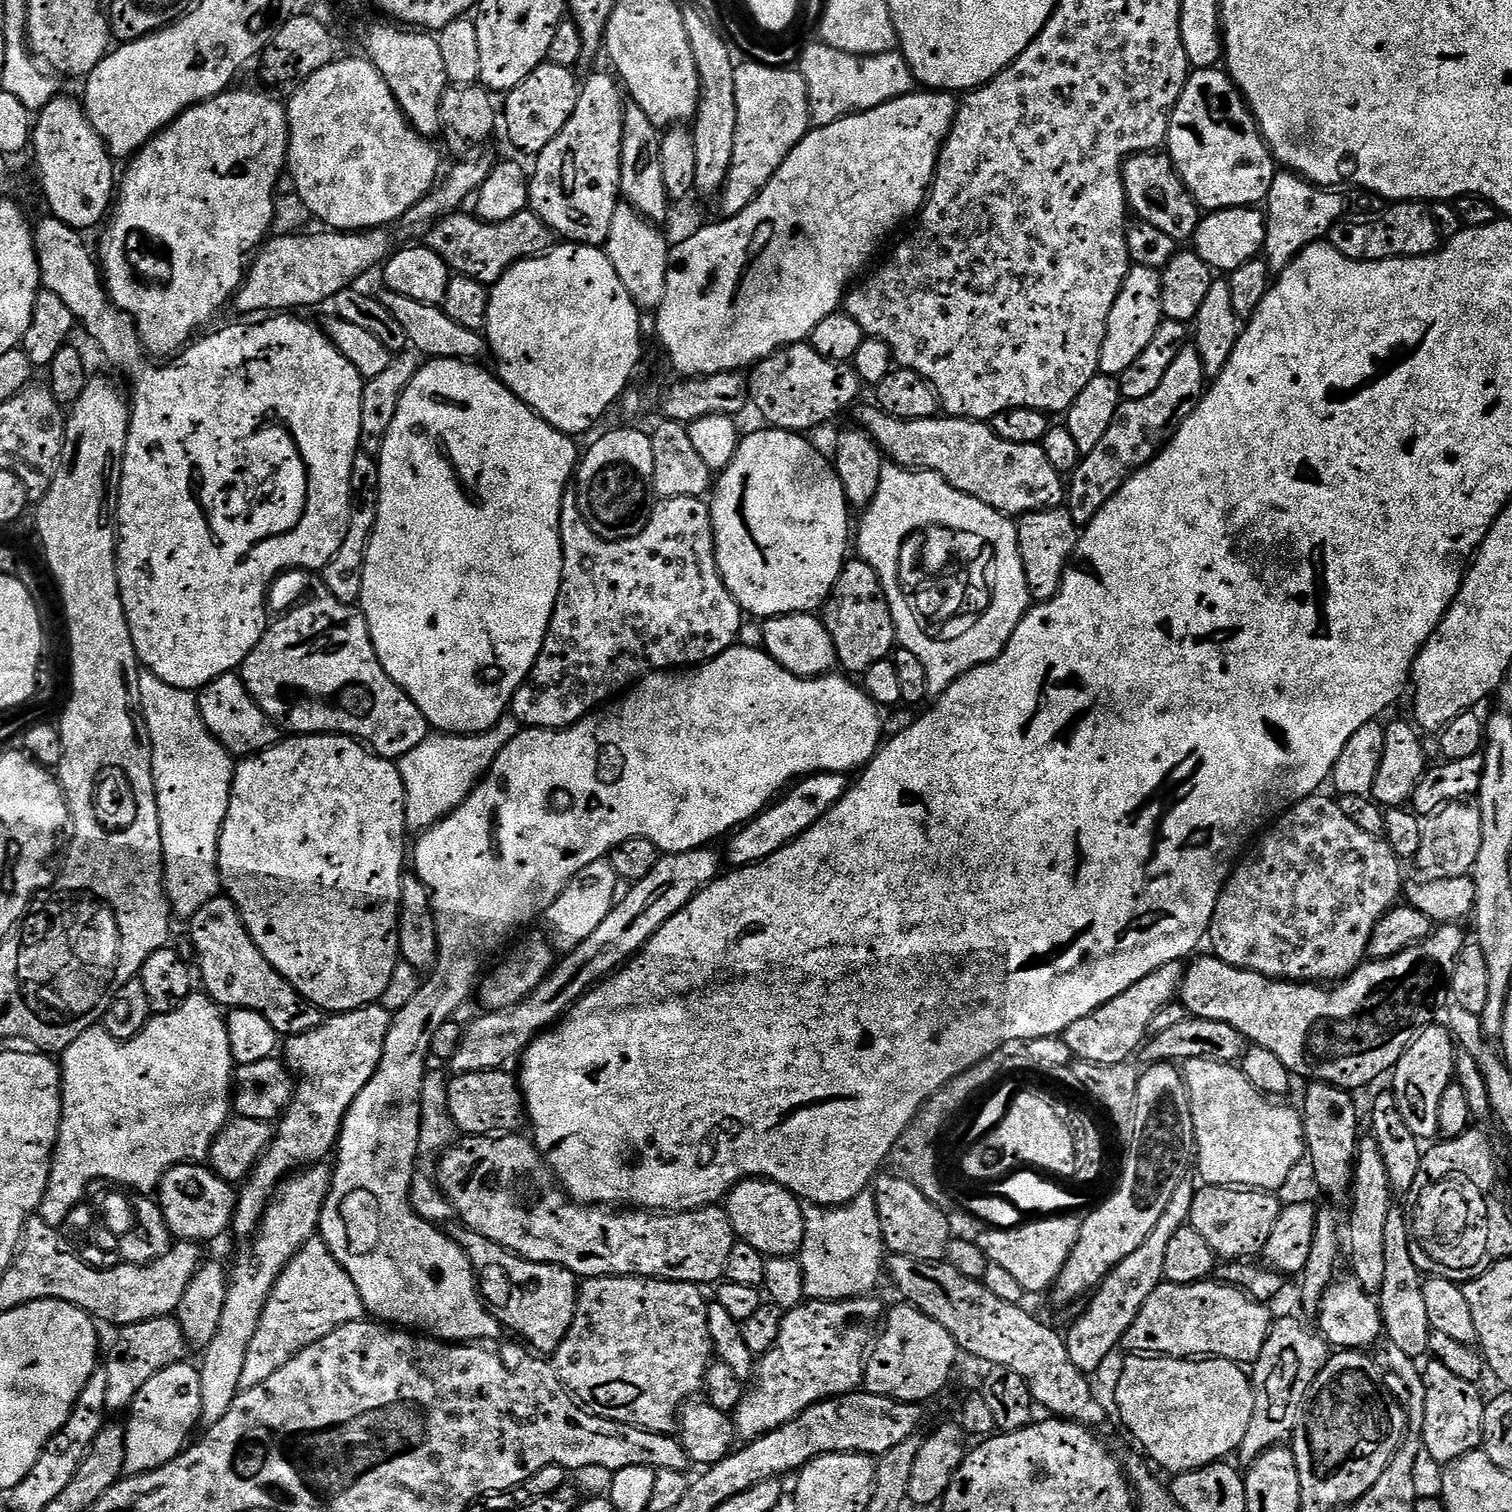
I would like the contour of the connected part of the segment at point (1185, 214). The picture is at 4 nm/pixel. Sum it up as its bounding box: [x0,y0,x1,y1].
[1121,152,1202,242]

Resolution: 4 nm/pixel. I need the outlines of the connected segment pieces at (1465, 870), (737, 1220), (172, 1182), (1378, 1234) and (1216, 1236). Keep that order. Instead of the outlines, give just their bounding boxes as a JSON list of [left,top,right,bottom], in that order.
[[1414,802,1482,880],[726,1178,804,1258],[158,1162,237,1242],[1346,1138,1394,1294],[1188,1184,1282,1262]]

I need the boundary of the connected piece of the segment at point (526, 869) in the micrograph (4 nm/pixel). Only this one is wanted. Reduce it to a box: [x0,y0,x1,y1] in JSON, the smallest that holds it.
[319,646,882,1342]

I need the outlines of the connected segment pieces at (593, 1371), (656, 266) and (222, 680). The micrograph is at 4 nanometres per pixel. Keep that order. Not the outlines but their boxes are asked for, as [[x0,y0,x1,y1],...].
[[550,1276,714,1433],[606,202,670,310],[198,675,281,757]]

